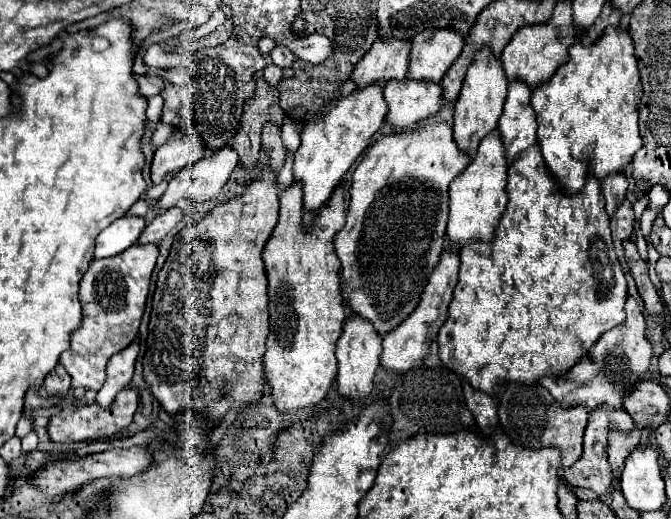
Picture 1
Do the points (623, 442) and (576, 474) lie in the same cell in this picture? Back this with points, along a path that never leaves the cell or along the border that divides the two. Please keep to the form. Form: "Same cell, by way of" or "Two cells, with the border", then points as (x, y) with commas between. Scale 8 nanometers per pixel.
Two cells, with the border (619, 474), (613, 473), (609, 465), (607, 455), (609, 431), (621, 430), (629, 432), (636, 424)

